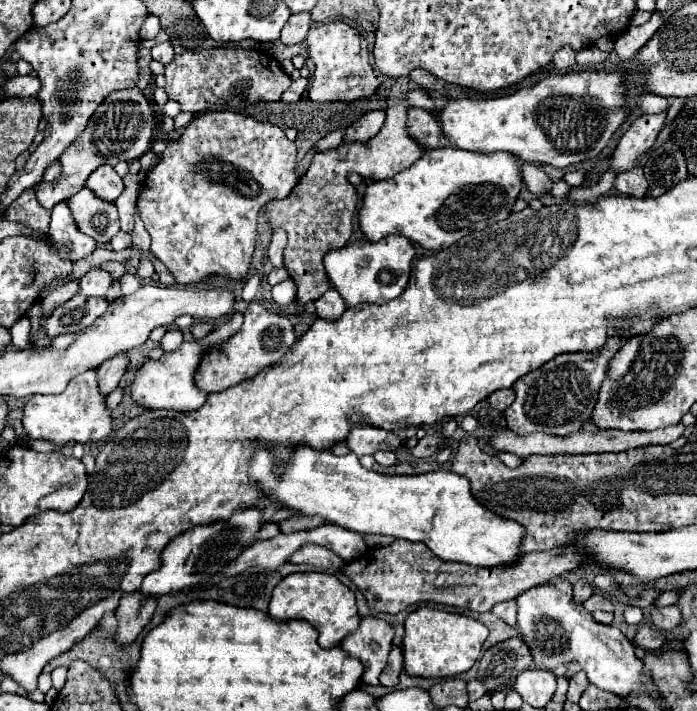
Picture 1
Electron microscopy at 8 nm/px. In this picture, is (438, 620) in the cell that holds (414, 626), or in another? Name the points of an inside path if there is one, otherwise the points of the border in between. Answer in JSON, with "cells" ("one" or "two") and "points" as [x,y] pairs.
{"cells":"one","points":[[427,626]]}

